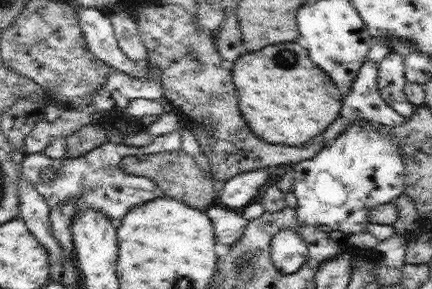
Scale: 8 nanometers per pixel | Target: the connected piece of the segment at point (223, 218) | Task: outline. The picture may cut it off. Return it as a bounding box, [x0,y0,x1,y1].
[206,206,249,258]

